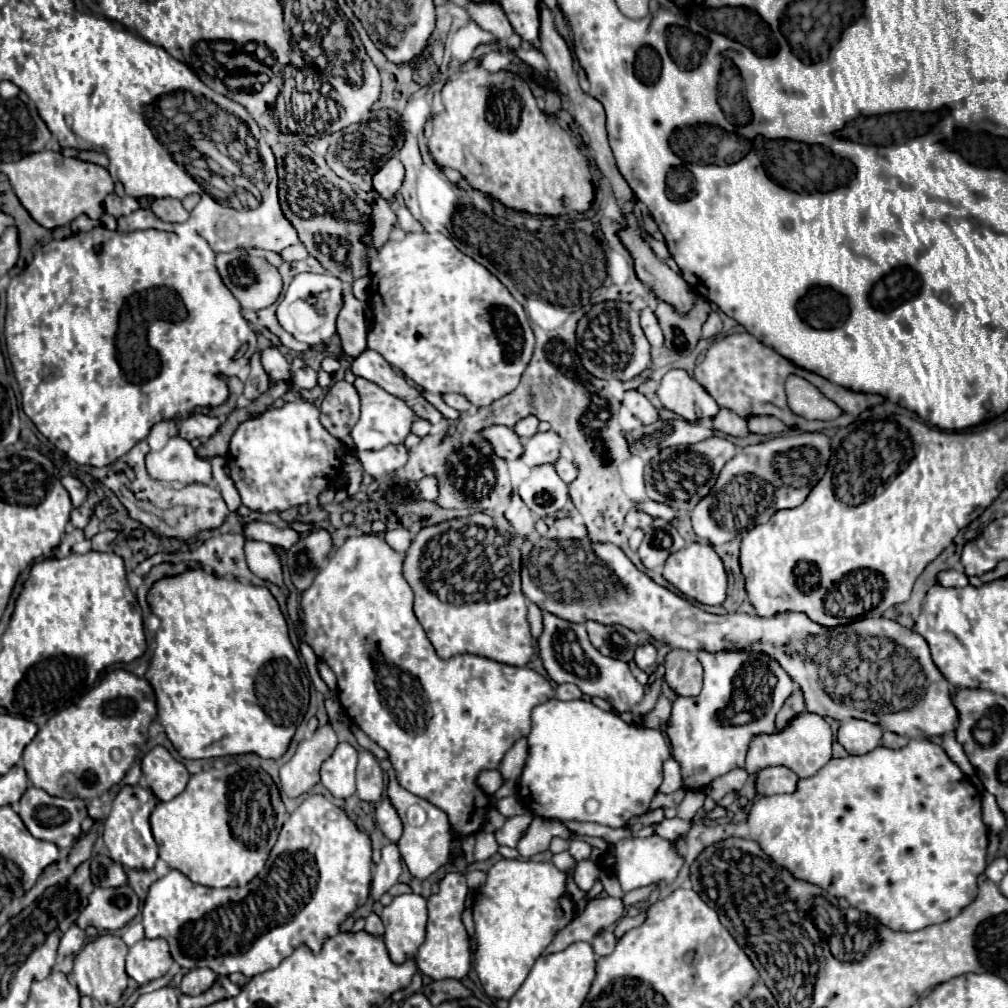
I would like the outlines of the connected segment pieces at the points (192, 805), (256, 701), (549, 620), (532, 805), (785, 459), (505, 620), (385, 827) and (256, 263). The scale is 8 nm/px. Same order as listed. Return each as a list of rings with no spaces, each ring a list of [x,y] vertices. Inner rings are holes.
[[[230,763],[224,769],[208,769],[192,775],[178,797],[156,805],[150,815],[150,825],[158,843],[159,858],[166,861],[170,869],[178,869],[190,881],[206,887],[244,887],[262,871],[276,843],[270,839],[272,819],[278,823],[278,833],[286,817],[288,813],[280,801],[278,787],[264,769]],[[258,791],[276,791],[276,797],[272,797],[272,801],[268,797],[268,803],[258,803],[262,797]]]
[[[188,569],[180,575],[174,577],[162,577],[160,581],[156,581],[148,595],[148,605],[152,609],[152,613],[160,619],[160,629],[156,633],[156,649],[154,649],[154,657],[152,663],[146,671],[146,679],[150,681],[154,693],[156,693],[156,703],[158,703],[158,721],[166,731],[166,737],[170,739],[170,743],[174,745],[174,749],[180,753],[182,759],[204,759],[204,757],[222,757],[222,755],[240,755],[240,753],[256,753],[264,759],[278,759],[286,753],[290,739],[294,737],[294,731],[298,727],[298,719],[302,721],[306,709],[308,709],[308,687],[304,685],[304,681],[300,681],[298,671],[300,671],[300,661],[298,661],[298,653],[290,643],[288,637],[288,625],[286,619],[276,603],[276,599],[272,597],[272,593],[266,587],[256,587],[256,585],[244,585],[236,579],[224,579],[224,577],[216,577],[216,575],[208,575],[202,569]]]
[[[544,611],[542,615],[544,615],[544,633],[538,641],[538,649],[542,665],[552,681],[574,683],[580,687],[584,695],[606,699],[618,713],[624,713],[632,705],[642,701],[644,687],[634,679],[634,675],[628,669],[628,663],[600,655],[600,651],[596,651],[588,641],[586,627],[582,623],[568,623],[548,611]]]
[[[548,699],[546,703],[534,707],[532,711],[534,719],[532,719],[532,731],[528,733],[528,757],[522,769],[522,781],[520,781],[520,789],[518,789],[518,797],[524,803],[526,809],[530,809],[534,815],[544,817],[544,819],[558,819],[558,821],[592,821],[592,823],[600,823],[600,825],[608,825],[608,827],[624,827],[628,819],[640,817],[642,813],[646,813],[652,797],[656,795],[660,783],[662,783],[662,763],[670,757],[670,747],[666,743],[666,739],[662,737],[660,731],[650,729],[650,727],[642,727],[642,725],[630,725],[626,721],[622,721],[616,713],[606,713],[602,709],[598,709],[592,701],[588,699],[576,699],[576,701],[558,701],[558,699]],[[594,799],[598,803],[596,811],[588,811],[588,801]]]
[[[824,433],[784,435],[740,449],[722,467],[712,491],[694,507],[694,533],[716,547],[732,541],[748,527],[766,523],[780,509],[798,507],[826,473],[828,459],[830,439]]]
[[[472,513],[470,517],[422,527],[406,549],[402,575],[414,591],[414,613],[442,659],[472,653],[516,667],[524,667],[530,661],[534,649],[526,619],[526,597],[520,591],[520,549],[510,529],[494,525],[486,513]]]
[[[386,799],[376,807],[376,823],[378,823],[378,827],[384,831],[384,835],[390,841],[396,843],[400,839],[400,835],[402,835],[402,821],[396,815],[396,809]]]
[[[240,251],[230,253],[218,253],[216,255],[216,269],[224,281],[224,285],[230,289],[230,293],[238,299],[242,309],[264,309],[278,301],[282,291],[282,277],[276,267],[272,267],[264,257],[244,255]]]

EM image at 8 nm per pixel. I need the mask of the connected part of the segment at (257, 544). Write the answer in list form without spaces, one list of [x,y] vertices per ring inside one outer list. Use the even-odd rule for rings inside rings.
[[[246,539],[244,543],[244,553],[246,553],[246,561],[248,567],[254,575],[258,575],[264,581],[270,581],[278,587],[284,587],[282,581],[282,563],[278,559],[278,555],[274,553],[272,545],[264,543],[264,541],[250,541]]]

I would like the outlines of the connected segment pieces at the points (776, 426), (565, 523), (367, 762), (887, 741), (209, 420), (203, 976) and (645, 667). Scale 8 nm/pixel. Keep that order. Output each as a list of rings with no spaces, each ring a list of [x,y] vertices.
[[[752,417],[748,419],[748,429],[752,433],[786,433],[788,427],[776,417]]]
[[[558,519],[550,529],[550,539],[584,539],[588,535],[586,527],[574,519]]]
[[[370,751],[358,753],[356,795],[368,803],[378,803],[384,795],[384,777],[380,761]]]
[[[886,731],[882,735],[882,745],[890,747],[890,749],[900,749],[900,747],[908,745],[908,741],[910,741],[908,737],[902,737],[902,735],[896,735],[896,733],[890,733],[890,731]]]
[[[190,415],[180,423],[180,437],[184,439],[196,439],[196,437],[212,437],[214,431],[218,431],[222,419],[210,417],[210,415]]]
[[[192,969],[182,977],[180,991],[186,993],[186,995],[200,995],[206,989],[210,989],[214,981],[216,981],[214,971],[210,971],[210,969]]]
[[[642,645],[636,649],[636,655],[634,655],[634,661],[638,663],[638,667],[644,671],[644,673],[654,673],[658,663],[656,663],[656,647],[654,645]]]

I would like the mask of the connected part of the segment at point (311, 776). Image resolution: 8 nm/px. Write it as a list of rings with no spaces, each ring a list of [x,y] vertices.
[[[330,723],[318,727],[310,739],[298,743],[294,757],[280,769],[282,791],[288,797],[298,797],[310,791],[320,781],[320,765],[332,755],[338,739]]]

